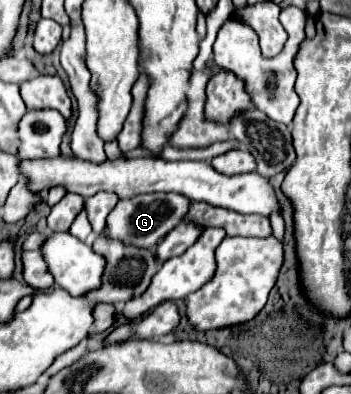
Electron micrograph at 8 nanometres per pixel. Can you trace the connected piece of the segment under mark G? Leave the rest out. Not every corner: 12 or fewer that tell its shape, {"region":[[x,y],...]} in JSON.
{"region":[[174,192],[120,200],[108,236],[156,246],[190,210]]}

